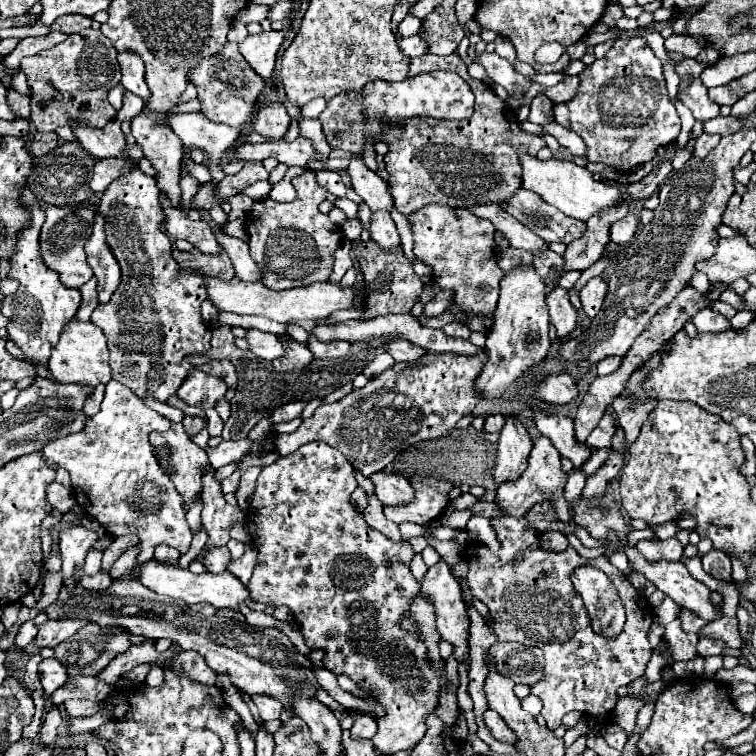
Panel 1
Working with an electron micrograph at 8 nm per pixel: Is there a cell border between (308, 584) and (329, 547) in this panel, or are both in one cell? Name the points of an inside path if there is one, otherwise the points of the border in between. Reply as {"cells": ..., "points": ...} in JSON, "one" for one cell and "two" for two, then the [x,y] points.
{"cells":"one","points":[[320,573]]}

